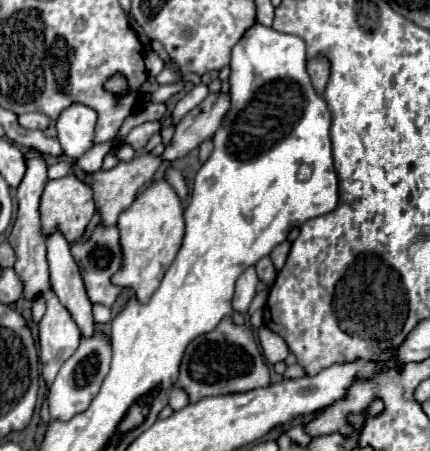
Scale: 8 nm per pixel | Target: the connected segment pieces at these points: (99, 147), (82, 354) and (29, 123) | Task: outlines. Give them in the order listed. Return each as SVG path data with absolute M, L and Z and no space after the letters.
M114 141L95 144L92 149L88 150L76 161L77 166L86 172L95 172L100 170L102 168L104 157L110 150L110 147L112 147L113 143Z
M96 331L92 337L82 337L80 347L74 351L70 359L64 361L56 379L48 387L50 417L68 421L76 413L82 413L90 405L94 395L100 391L100 385L110 369L110 359L112 359L112 347L110 347L110 337L106 333Z
M24 113L18 117L18 121L26 129L40 129L40 131L44 131L52 125L52 119L48 119L48 115L44 115L44 113Z

